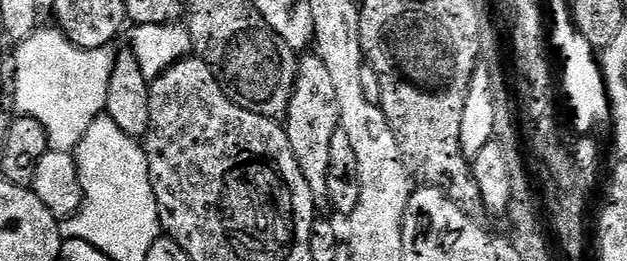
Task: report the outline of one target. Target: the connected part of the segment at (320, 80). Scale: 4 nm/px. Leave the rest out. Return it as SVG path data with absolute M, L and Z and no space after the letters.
M320 57L299 58L294 91L286 114L286 128L290 147L294 147L294 159L298 159L298 167L302 167L302 175L306 175L306 183L310 183L312 198L317 203L327 202L330 143L340 128L340 108L338 87L334 87L334 78Z

